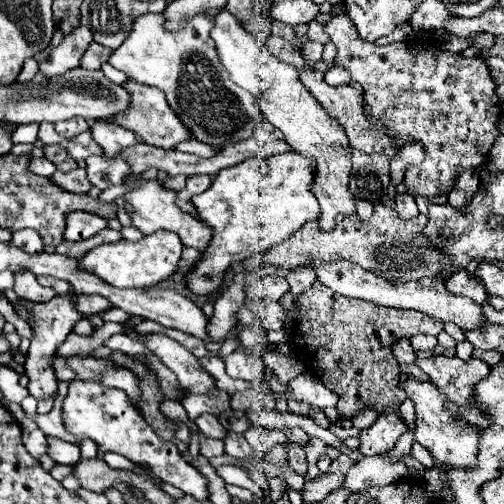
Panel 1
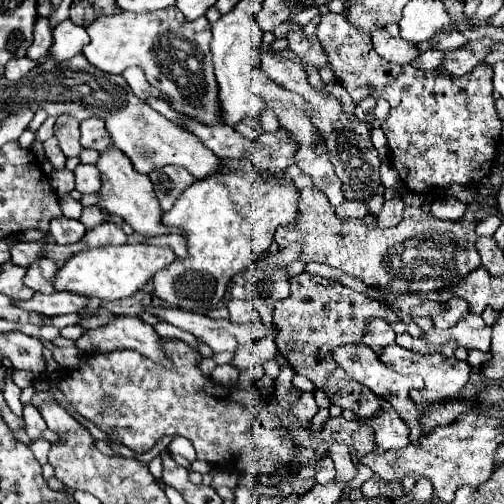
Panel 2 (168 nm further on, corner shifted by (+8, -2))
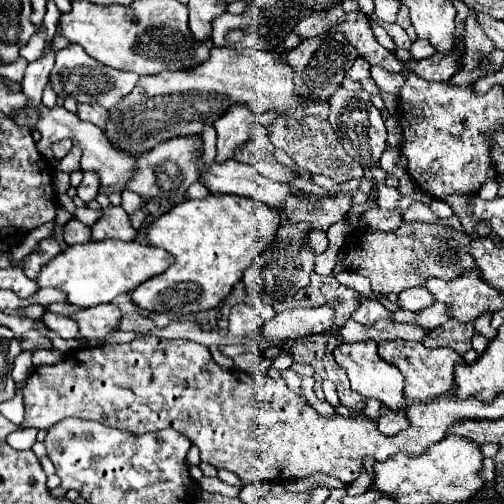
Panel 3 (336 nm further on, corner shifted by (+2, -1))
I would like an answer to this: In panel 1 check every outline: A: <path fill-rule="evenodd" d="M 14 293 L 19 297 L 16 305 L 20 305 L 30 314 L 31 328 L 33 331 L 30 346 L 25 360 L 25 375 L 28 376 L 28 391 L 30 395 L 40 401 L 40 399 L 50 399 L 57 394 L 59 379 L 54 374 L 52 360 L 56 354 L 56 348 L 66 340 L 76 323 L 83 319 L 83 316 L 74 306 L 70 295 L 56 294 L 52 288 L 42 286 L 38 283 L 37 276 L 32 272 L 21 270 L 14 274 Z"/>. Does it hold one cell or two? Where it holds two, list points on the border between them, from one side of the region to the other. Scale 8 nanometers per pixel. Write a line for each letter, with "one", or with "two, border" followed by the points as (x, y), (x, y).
A: two, border (57, 294), (44, 302), (32, 302), (19, 298)

